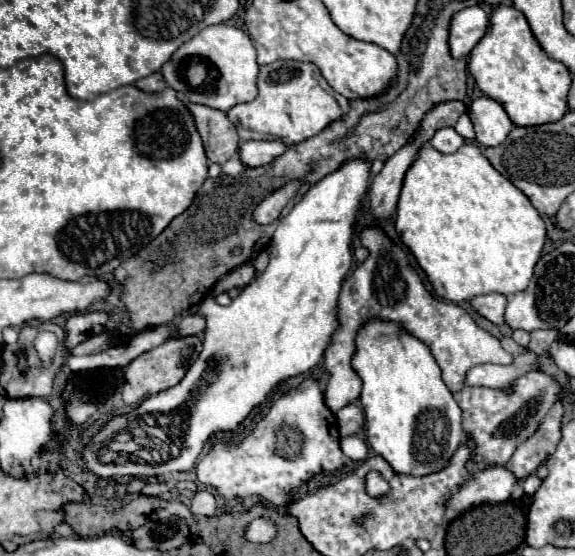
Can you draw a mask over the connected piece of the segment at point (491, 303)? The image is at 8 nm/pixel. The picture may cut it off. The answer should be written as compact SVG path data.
M485 294L485 296L475 296L471 300L473 310L497 326L501 326L505 322L503 320L505 304L507 304L507 298L503 294Z

